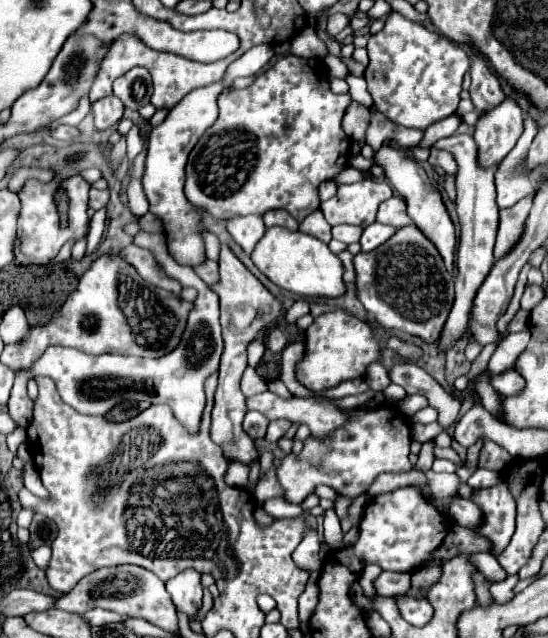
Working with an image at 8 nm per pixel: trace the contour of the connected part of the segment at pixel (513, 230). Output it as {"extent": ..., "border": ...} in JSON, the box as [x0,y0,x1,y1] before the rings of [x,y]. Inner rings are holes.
{"extent":[494,197,532,261],"border":[[[524,197],[514,207],[500,211],[500,227],[498,227],[496,247],[494,247],[496,261],[506,253],[510,253],[516,241],[520,241],[520,233],[524,233],[524,221],[528,219],[530,207],[532,207],[532,197]]]}

